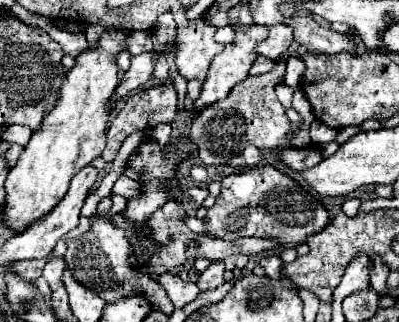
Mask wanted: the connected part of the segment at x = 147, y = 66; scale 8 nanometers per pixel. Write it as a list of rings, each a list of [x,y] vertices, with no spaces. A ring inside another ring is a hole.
[[[147,51],[147,53],[141,53],[131,59],[131,67],[123,75],[123,81],[119,83],[119,87],[115,91],[111,107],[115,107],[117,99],[129,95],[131,91],[135,91],[137,87],[141,87],[143,83],[147,83],[153,77],[153,61],[155,61],[155,51]]]

